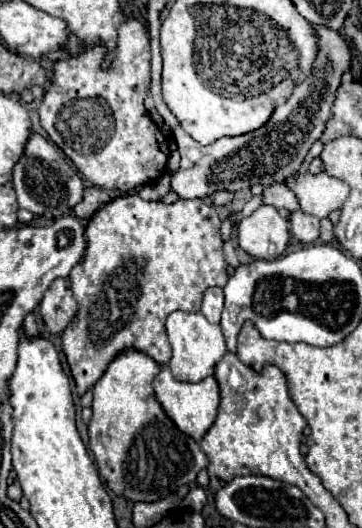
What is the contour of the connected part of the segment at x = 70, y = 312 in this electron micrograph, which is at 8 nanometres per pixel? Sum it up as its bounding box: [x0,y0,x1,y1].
[39,278,77,334]

